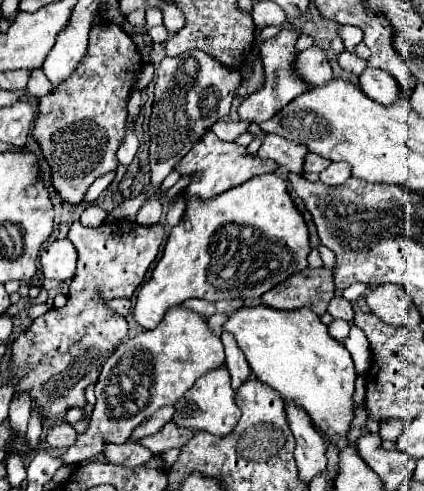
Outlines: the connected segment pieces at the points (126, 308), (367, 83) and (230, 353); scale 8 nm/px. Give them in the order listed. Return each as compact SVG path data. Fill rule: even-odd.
M116 298L109 300L107 301L107 305L123 317L125 317L125 315L129 315L132 311L131 300L127 298Z
M369 67L367 71L363 71L359 75L359 87L367 97L371 97L381 105L393 105L401 97L401 91L397 89L397 83L393 81L393 77L389 77L381 69Z
M223 331L221 341L225 345L225 355L227 355L225 357L225 367L227 367L229 375L231 375L231 385L233 385L233 389L239 389L241 383L247 381L249 375L251 375L249 363L245 361L245 355L239 349L239 345L237 345L237 341L235 341L235 337L231 333Z

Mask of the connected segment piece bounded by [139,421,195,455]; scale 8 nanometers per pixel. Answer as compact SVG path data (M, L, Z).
M169 421L169 425L165 425L159 433L149 435L149 437L141 439L139 443L141 443L143 447L147 447L149 451L161 455L161 453L167 451L167 449L181 449L193 435L195 435L195 433L189 433L187 429L177 429L177 425L173 425L173 423Z

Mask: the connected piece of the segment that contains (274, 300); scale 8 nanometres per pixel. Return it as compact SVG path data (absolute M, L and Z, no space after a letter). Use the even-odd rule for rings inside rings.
M325 267L321 269L305 269L305 273L297 273L289 277L289 281L283 281L277 285L277 289L271 289L269 293L261 295L261 303L279 311L295 311L301 307L309 307L313 313L323 315L327 311L327 305L333 297L333 273Z

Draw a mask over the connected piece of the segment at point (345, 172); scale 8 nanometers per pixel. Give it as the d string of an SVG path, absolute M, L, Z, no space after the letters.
M341 161L341 163L331 163L331 165L321 173L321 181L323 181L325 185L341 185L341 183L345 183L349 177L351 177L351 169L349 169L349 165L345 165L343 161Z

